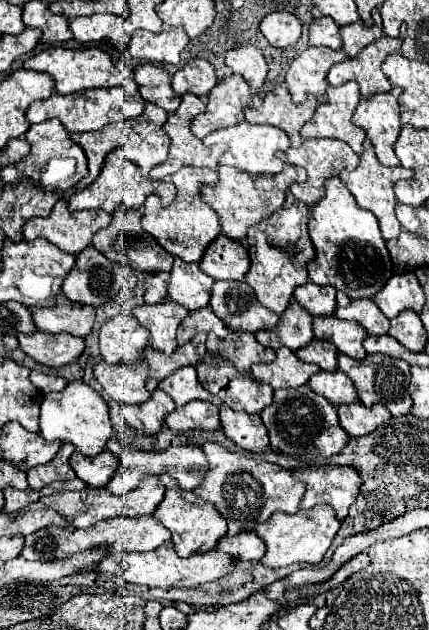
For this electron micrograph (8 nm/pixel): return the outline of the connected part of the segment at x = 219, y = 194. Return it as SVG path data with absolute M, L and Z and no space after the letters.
M284 166L278 176L246 176L246 172L238 172L236 168L218 168L220 180L216 186L202 188L202 200L214 208L220 216L222 232L232 240L244 240L248 228L268 220L278 208L282 208L286 194L294 182L304 182L308 178L304 168Z

